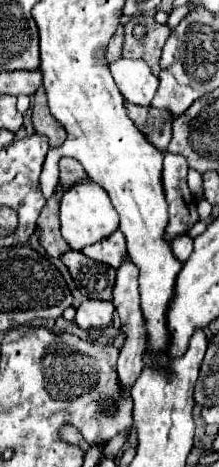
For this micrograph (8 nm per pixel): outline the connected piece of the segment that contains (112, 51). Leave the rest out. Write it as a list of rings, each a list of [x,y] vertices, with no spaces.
[[[118,25],[116,33],[112,35],[112,39],[110,39],[110,43],[108,43],[108,49],[106,49],[106,59],[108,59],[108,63],[118,61],[118,59],[122,57],[122,41],[124,41],[124,27]]]

